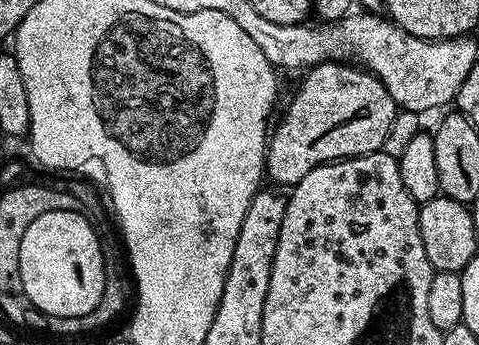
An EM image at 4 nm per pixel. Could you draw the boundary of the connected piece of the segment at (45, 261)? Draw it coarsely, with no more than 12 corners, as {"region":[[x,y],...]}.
{"region":[[82,211],[20,241],[21,293],[46,316],[92,312],[107,256]]}

